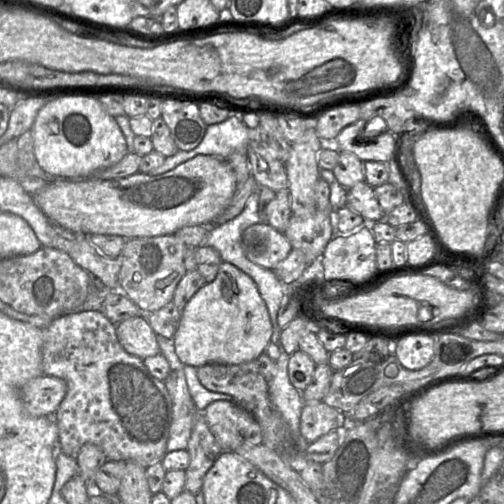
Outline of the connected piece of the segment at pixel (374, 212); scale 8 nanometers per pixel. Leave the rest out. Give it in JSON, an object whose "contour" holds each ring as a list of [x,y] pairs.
{"contour":[[[362,181],[347,190],[346,206],[360,214],[365,220],[365,225],[378,222],[386,215],[381,209],[373,189]]]}

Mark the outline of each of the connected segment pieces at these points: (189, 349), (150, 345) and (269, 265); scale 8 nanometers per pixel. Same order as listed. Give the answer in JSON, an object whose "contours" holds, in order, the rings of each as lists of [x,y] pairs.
{"contours":[[[[221,262],[216,278],[188,301],[173,337],[175,351],[185,365],[241,364],[256,360],[271,341],[272,324],[253,279],[236,266]]],[[[145,315],[130,317],[116,325],[121,346],[131,355],[141,359],[161,353],[157,335]]],[[[267,223],[248,227],[241,236],[241,247],[247,259],[270,270],[274,270],[292,250],[283,232]]]]}

